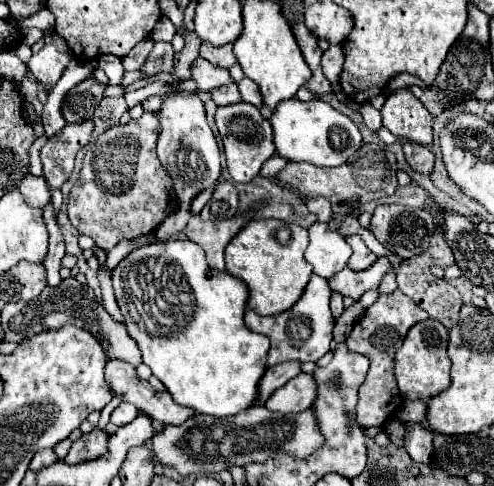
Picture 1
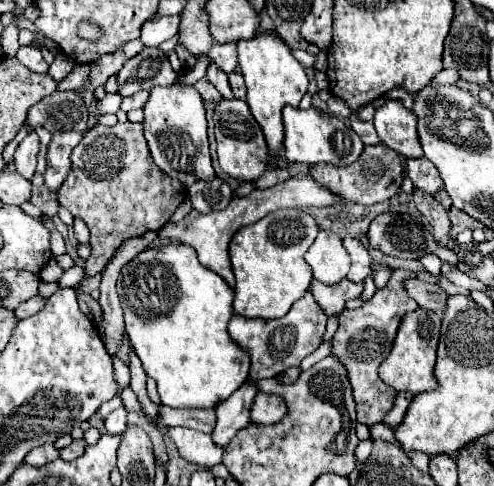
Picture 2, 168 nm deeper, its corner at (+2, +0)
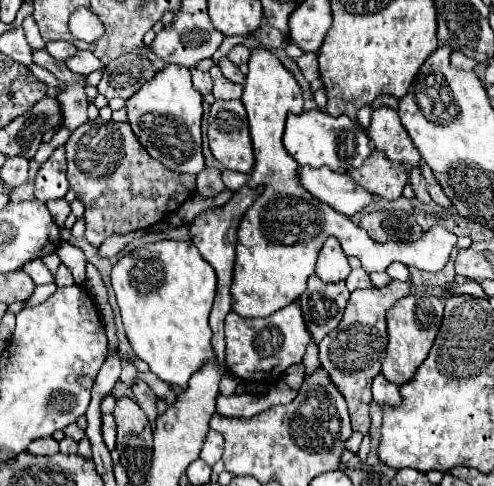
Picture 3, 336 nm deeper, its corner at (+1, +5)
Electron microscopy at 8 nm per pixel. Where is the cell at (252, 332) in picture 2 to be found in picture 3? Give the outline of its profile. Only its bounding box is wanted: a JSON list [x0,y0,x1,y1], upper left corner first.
[225,302,311,378]

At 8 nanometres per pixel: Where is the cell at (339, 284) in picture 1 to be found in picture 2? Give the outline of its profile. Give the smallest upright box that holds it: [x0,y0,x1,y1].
[310,279,364,317]

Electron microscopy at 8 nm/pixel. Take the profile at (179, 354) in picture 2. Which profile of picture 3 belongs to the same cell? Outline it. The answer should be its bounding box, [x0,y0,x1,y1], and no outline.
[111,240,217,390]

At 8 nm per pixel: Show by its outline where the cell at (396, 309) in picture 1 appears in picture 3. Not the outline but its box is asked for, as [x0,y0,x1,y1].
[319,278,411,434]

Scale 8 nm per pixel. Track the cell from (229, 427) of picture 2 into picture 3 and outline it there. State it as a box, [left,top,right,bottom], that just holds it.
[201,430,223,466]

